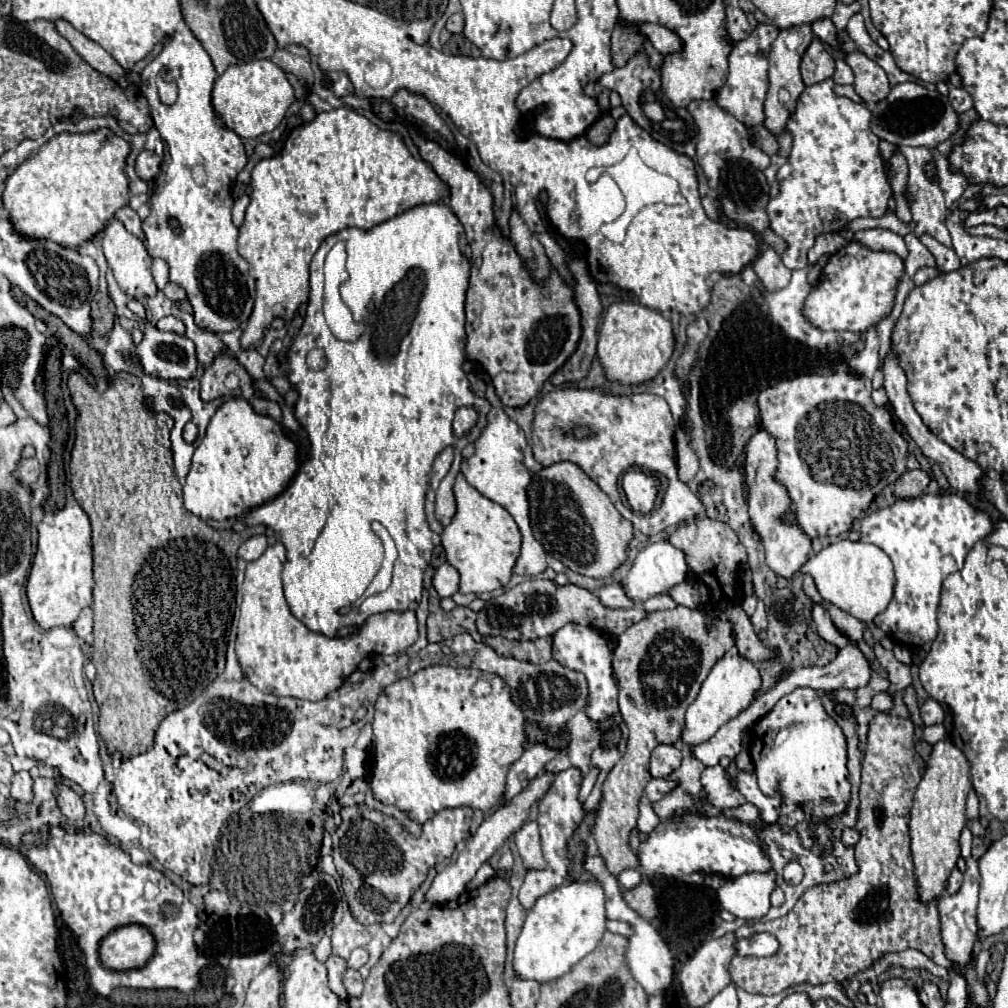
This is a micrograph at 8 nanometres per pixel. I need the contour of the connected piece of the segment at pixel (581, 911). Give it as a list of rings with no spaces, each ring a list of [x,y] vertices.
[[[598,881],[564,883],[552,893],[540,897],[528,911],[522,933],[514,949],[514,973],[518,979],[550,983],[566,975],[580,959],[596,949],[606,931],[604,891]]]

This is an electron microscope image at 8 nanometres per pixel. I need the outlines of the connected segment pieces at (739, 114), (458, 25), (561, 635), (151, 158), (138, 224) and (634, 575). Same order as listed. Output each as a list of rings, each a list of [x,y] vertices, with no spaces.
[[[756,25],[756,29],[740,43],[734,43],[734,49],[728,57],[730,71],[722,91],[716,95],[716,103],[734,115],[738,121],[744,119],[746,127],[760,127],[764,123],[764,97],[768,91],[766,79],[766,57],[770,53],[772,41],[778,37],[778,29],[774,25]]]
[[[454,13],[452,17],[448,17],[446,29],[450,33],[462,33],[462,29],[464,29],[464,15],[462,13]]]
[[[568,623],[564,625],[560,631],[556,631],[554,635],[554,645],[552,645],[552,657],[572,669],[572,671],[580,671],[586,675],[588,681],[588,697],[586,697],[586,707],[584,713],[592,719],[592,721],[604,721],[612,715],[618,713],[618,687],[616,687],[616,679],[612,675],[612,651],[608,647],[608,639],[602,631],[596,631],[592,627],[580,627],[576,623]]]
[[[142,151],[138,157],[136,157],[136,175],[144,181],[152,181],[156,175],[158,175],[158,169],[160,169],[160,157],[154,153],[154,151]]]
[[[128,205],[122,207],[122,209],[118,209],[118,211],[116,211],[116,219],[120,219],[120,221],[124,223],[124,227],[126,227],[132,235],[136,235],[138,239],[144,239],[142,221],[140,221],[140,217],[138,217],[138,213],[136,213],[134,209],[130,209]]]
[[[660,539],[656,543],[650,543],[648,547],[644,547],[642,551],[638,551],[626,579],[622,581],[622,587],[628,595],[628,599],[632,599],[634,607],[644,603],[648,597],[658,595],[658,593],[668,593],[670,587],[684,583],[688,579],[688,565],[684,559],[684,553],[680,549],[676,549],[674,545],[670,545],[666,539]]]

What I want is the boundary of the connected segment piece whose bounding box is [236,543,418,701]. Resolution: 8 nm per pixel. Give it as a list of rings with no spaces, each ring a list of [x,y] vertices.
[[[282,543],[268,547],[264,555],[256,561],[246,565],[246,579],[244,579],[244,601],[240,607],[240,623],[238,623],[238,637],[236,637],[236,659],[246,675],[246,679],[260,687],[264,693],[276,693],[280,697],[296,697],[308,701],[320,701],[328,693],[336,691],[350,673],[354,673],[356,665],[370,653],[392,655],[406,651],[412,643],[416,643],[418,623],[414,611],[388,611],[372,615],[356,633],[344,639],[330,639],[320,633],[312,633],[306,625],[302,625],[288,609],[284,593],[282,593],[282,567],[286,561],[286,549]]]

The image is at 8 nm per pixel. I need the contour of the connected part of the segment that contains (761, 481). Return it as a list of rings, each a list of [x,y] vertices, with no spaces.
[[[758,431],[748,447],[746,447],[746,465],[744,465],[744,473],[746,473],[746,485],[748,485],[748,505],[750,505],[750,519],[758,531],[758,535],[762,537],[762,545],[766,549],[766,563],[768,567],[784,577],[784,579],[792,579],[802,565],[806,563],[810,549],[812,549],[812,541],[802,533],[802,529],[798,525],[788,525],[782,521],[786,509],[790,507],[790,497],[784,489],[784,485],[774,481],[774,471],[776,471],[776,447],[774,447],[774,439],[766,433],[766,431]]]

